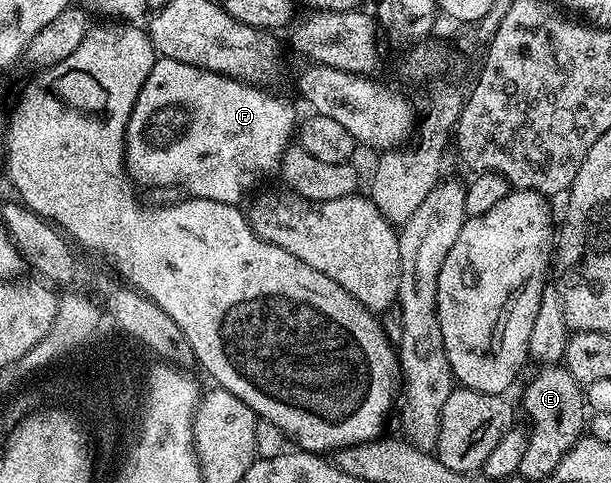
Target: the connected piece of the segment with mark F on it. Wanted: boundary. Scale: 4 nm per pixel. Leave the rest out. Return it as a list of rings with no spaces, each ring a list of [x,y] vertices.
[[[159,57],[154,63],[152,72],[140,88],[140,96],[130,113],[128,128],[126,129],[126,169],[129,177],[135,183],[143,182],[146,188],[179,186],[187,195],[196,198],[207,198],[217,202],[228,202],[231,204],[241,203],[241,198],[261,180],[265,174],[270,174],[279,169],[282,161],[282,153],[291,143],[292,135],[296,130],[296,118],[294,122],[294,110],[282,98],[277,98],[274,94],[266,94],[265,89],[251,86],[249,82],[239,82],[236,78],[225,78],[223,74],[214,74],[210,70],[202,70],[192,64],[184,64],[176,61],[175,58]]]

